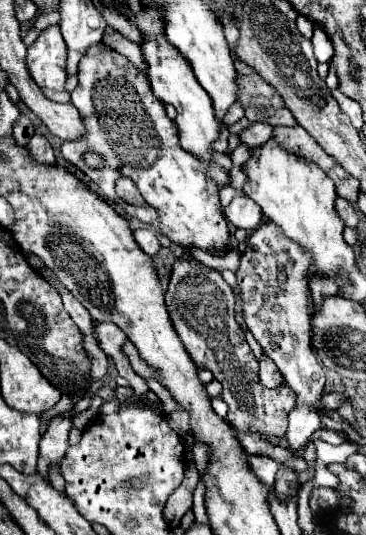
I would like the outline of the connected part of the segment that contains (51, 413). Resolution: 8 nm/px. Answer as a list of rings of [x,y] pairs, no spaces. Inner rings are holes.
[[[63,394],[60,401],[50,410],[42,413],[40,415],[40,419],[42,421],[48,420],[52,417],[54,417],[56,414],[60,413],[61,410],[67,411],[70,408],[74,406],[74,403],[72,404],[71,398]]]

